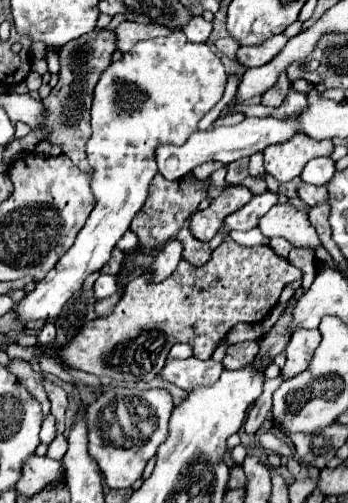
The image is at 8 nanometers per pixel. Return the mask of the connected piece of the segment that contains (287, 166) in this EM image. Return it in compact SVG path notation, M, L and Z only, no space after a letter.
M296 135L284 145L272 145L264 149L264 167L276 181L286 183L298 177L304 165L314 157L328 157L332 153L332 141L312 141L312 137Z

